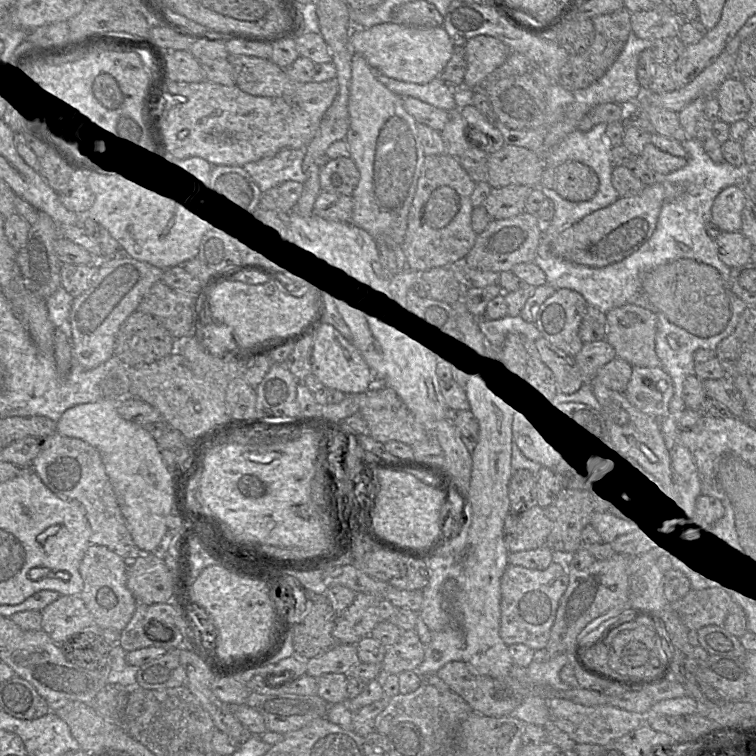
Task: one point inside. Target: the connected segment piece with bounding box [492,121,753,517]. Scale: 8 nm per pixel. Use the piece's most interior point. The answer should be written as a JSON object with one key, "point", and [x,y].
{"point":[677,274]}

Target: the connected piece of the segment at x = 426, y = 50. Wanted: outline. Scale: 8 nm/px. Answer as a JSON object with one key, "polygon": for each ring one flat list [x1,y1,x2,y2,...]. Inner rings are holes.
{"polygon":[[392,22,353,29,349,46,352,52,361,54,376,73,416,84,425,84,439,77,455,47,443,27,415,27]]}

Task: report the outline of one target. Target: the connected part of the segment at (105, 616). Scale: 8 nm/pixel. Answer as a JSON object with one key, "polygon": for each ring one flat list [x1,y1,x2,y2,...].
{"polygon":[[91,544,81,563,79,572,84,582,80,598,90,611,95,627,121,632,137,608,137,600,127,587,128,562,105,546]]}

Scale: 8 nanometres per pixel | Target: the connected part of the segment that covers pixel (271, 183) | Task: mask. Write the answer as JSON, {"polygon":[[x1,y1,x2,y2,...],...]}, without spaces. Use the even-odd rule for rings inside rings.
{"polygon":[[305,148,282,149,272,157,249,162,243,168,264,193,286,181,304,184,307,179,302,168,305,155]]}

